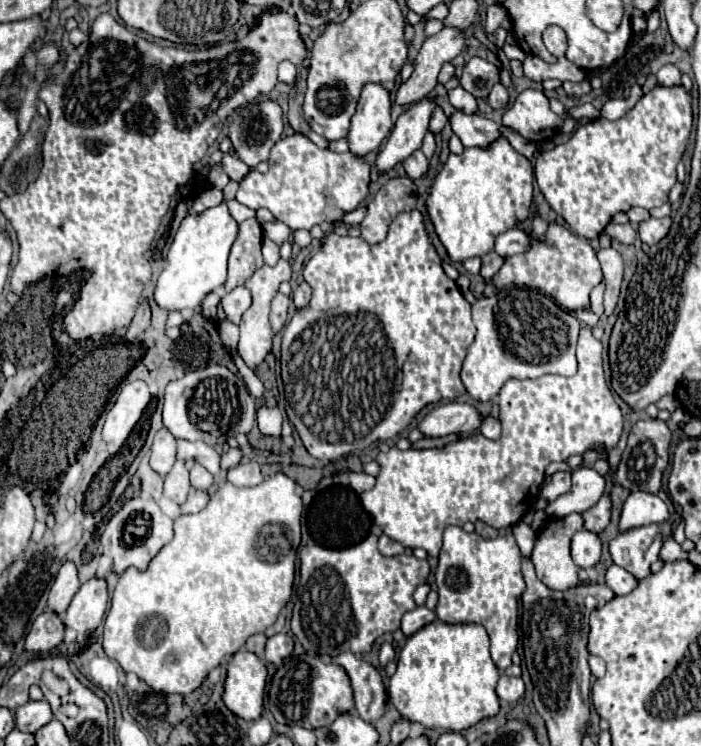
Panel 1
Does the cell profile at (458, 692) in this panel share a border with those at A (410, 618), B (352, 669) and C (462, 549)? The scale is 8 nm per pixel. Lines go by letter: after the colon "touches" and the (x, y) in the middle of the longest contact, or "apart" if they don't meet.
A: touches (421, 627)
B: touches (387, 690)
C: touches (486, 633)

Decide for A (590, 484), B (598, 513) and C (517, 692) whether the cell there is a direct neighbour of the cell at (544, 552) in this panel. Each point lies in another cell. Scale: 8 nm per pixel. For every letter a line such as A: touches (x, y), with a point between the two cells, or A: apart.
A: touches (565, 515)
B: touches (583, 520)
C: apart

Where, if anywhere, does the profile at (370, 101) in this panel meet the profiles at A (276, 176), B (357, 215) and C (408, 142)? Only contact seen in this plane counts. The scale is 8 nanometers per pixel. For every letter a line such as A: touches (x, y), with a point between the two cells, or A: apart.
A: touches (356, 154)
B: apart
C: touches (389, 134)

